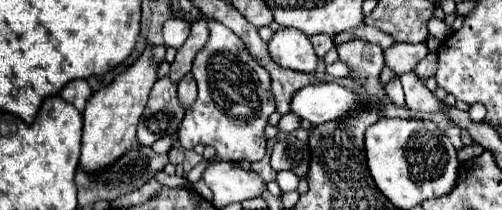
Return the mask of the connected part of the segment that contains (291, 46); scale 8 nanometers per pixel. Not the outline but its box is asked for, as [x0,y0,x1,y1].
[268,27,318,73]

